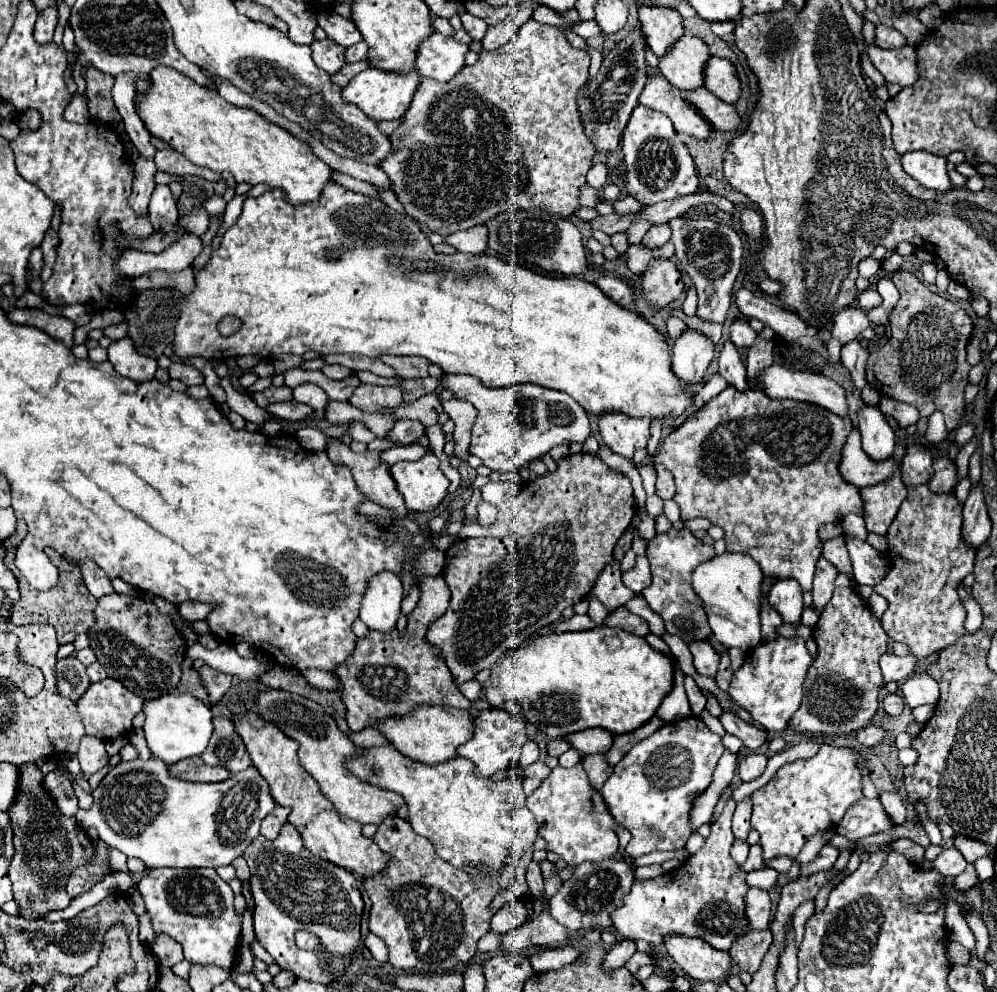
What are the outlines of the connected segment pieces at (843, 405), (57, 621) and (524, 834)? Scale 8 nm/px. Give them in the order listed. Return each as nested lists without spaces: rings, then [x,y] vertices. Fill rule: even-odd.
[[[774,364],[762,372],[760,380],[764,382],[764,394],[770,398],[792,398],[798,402],[818,404],[840,416],[850,414],[846,390],[824,374],[788,370]]]
[[[18,520],[18,528],[16,528],[16,534],[10,536],[8,540],[4,540],[4,546],[8,550],[6,558],[4,558],[4,564],[16,574],[16,578],[20,580],[20,594],[22,594],[22,600],[14,604],[14,610],[12,610],[12,622],[14,624],[32,624],[32,622],[44,622],[44,624],[52,624],[58,632],[58,644],[68,644],[72,642],[78,634],[86,632],[92,622],[96,622],[96,618],[92,618],[92,612],[94,612],[94,598],[92,594],[88,594],[86,586],[84,586],[84,580],[82,580],[82,574],[80,574],[80,568],[68,560],[64,560],[58,552],[50,554],[50,560],[54,562],[54,566],[60,570],[60,578],[58,578],[58,584],[50,590],[36,590],[28,584],[28,580],[18,574],[16,570],[16,564],[14,564],[14,552],[22,540],[22,536],[26,536],[26,522],[24,520]]]
[[[392,744],[368,748],[364,758],[348,762],[348,770],[380,788],[394,790],[408,804],[410,824],[416,834],[426,836],[436,854],[468,872],[474,884],[492,880],[492,874],[512,868],[512,858],[522,858],[538,838],[536,820],[526,808],[522,780],[476,778],[472,762],[464,758],[448,760],[440,766],[424,766],[404,758]],[[480,866],[488,866],[482,870]]]

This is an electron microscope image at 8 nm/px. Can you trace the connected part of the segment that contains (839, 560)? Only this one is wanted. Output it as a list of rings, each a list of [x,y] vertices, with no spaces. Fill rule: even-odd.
[[[842,536],[832,538],[832,540],[826,540],[826,542],[824,542],[822,556],[824,556],[828,562],[832,562],[832,564],[838,568],[838,572],[848,574],[848,576],[852,578],[852,588],[858,590],[858,584],[856,584],[854,574],[852,574],[852,562],[850,562],[850,558],[848,558],[848,550],[846,550],[846,546],[844,546],[844,538],[842,538]]]

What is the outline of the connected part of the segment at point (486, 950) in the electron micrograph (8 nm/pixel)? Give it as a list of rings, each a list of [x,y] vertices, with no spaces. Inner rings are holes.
[[[488,932],[486,936],[482,936],[482,938],[478,940],[478,952],[480,952],[480,954],[490,954],[490,952],[498,950],[498,944],[500,944],[500,936]]]

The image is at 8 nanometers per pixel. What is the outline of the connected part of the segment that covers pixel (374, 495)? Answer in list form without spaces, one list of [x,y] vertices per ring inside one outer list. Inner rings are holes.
[[[330,440],[326,452],[332,462],[352,468],[356,484],[372,502],[392,508],[400,518],[408,514],[404,498],[400,498],[400,492],[396,490],[396,480],[392,478],[390,466],[382,464],[380,452],[354,452],[348,444],[340,440]]]

